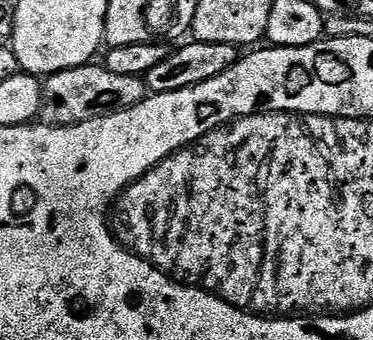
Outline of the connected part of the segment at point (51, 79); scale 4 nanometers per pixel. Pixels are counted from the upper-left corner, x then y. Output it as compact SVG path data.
M87 64L68 68L64 72L45 75L42 82L42 95L40 96L40 106L38 108L37 121L43 126L75 126L84 124L93 118L108 116L116 112L124 112L136 104L140 104L148 97L146 83L139 76L119 76L117 72L108 72L105 65Z

